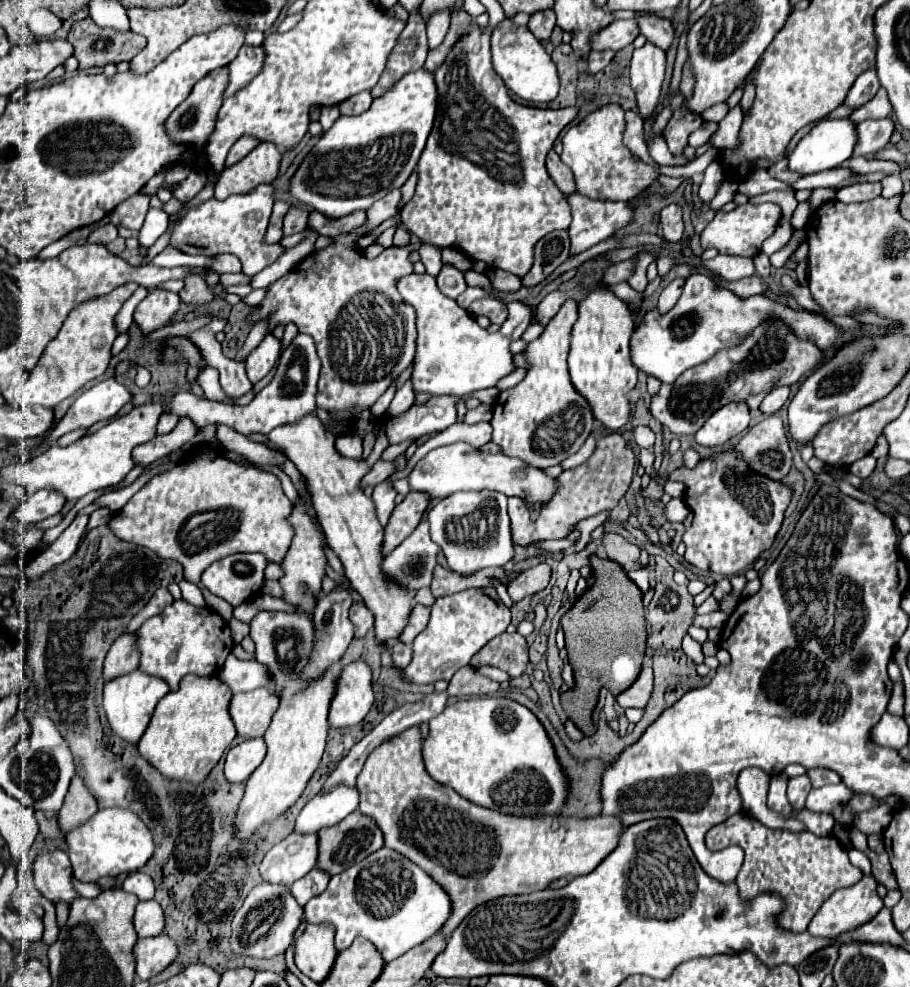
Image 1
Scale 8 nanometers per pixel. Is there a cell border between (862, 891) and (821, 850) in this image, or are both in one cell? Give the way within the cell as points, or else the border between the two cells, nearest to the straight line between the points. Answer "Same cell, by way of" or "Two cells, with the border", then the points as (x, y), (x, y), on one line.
Two cells, with the border (807, 931), (810, 921), (812, 921), (818, 909), (820, 909), (822, 903), (834, 891), (855, 885), (863, 876)

